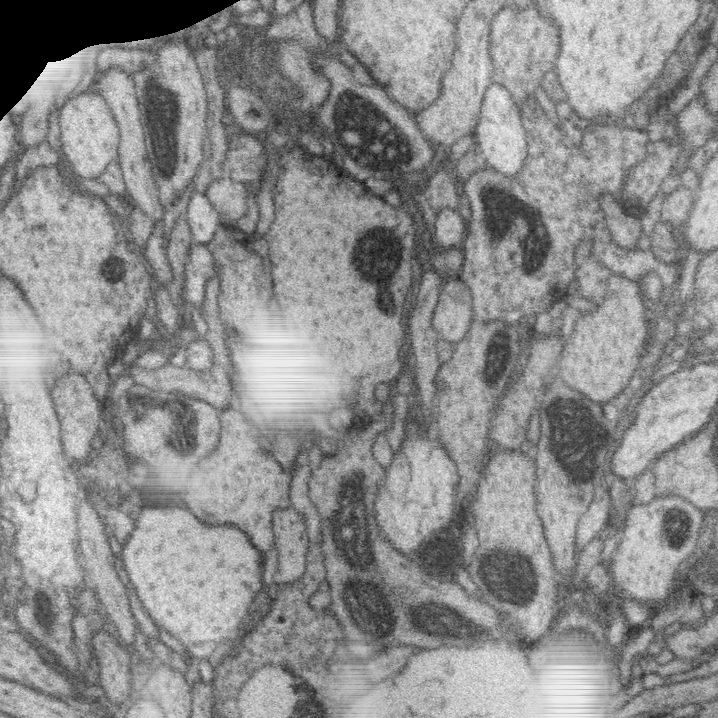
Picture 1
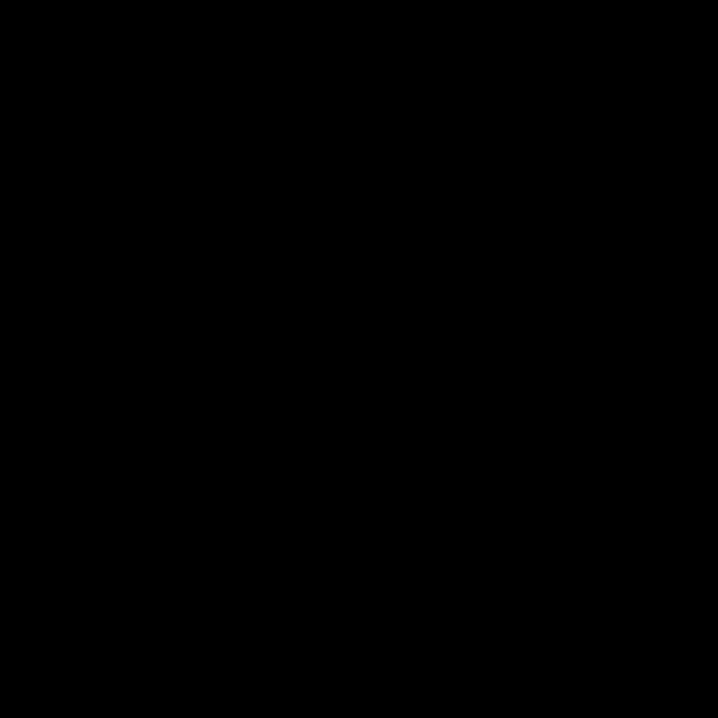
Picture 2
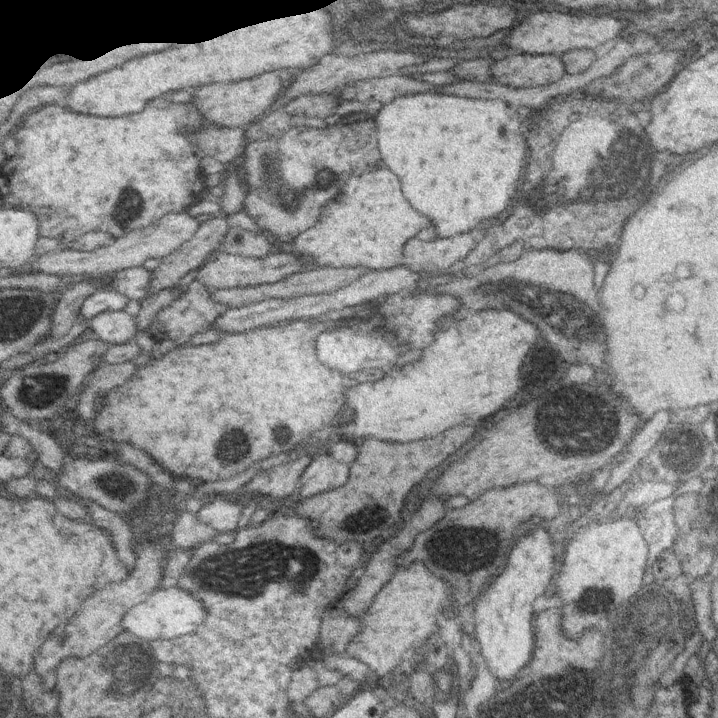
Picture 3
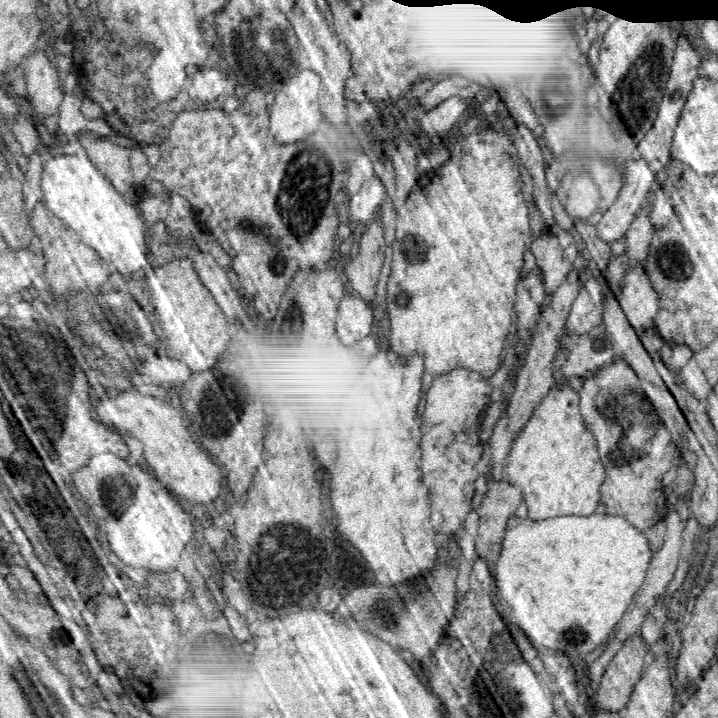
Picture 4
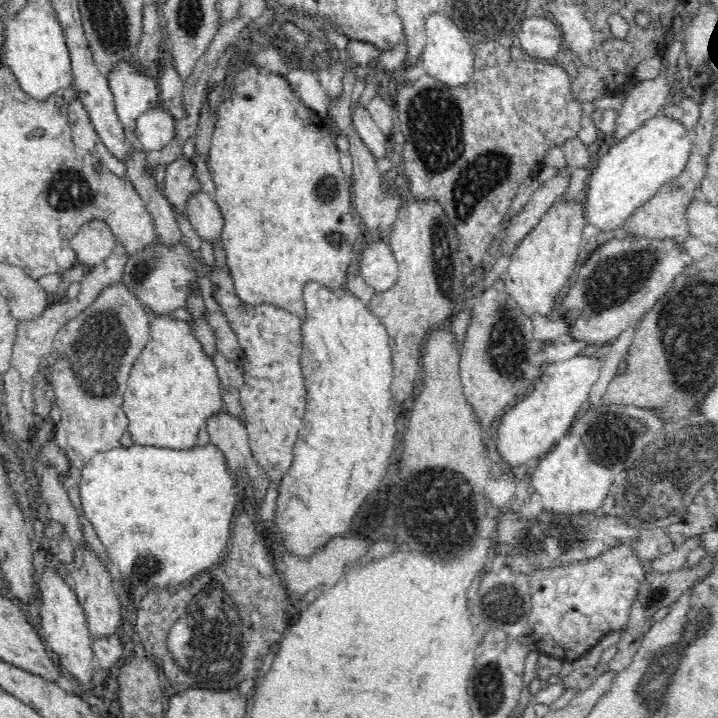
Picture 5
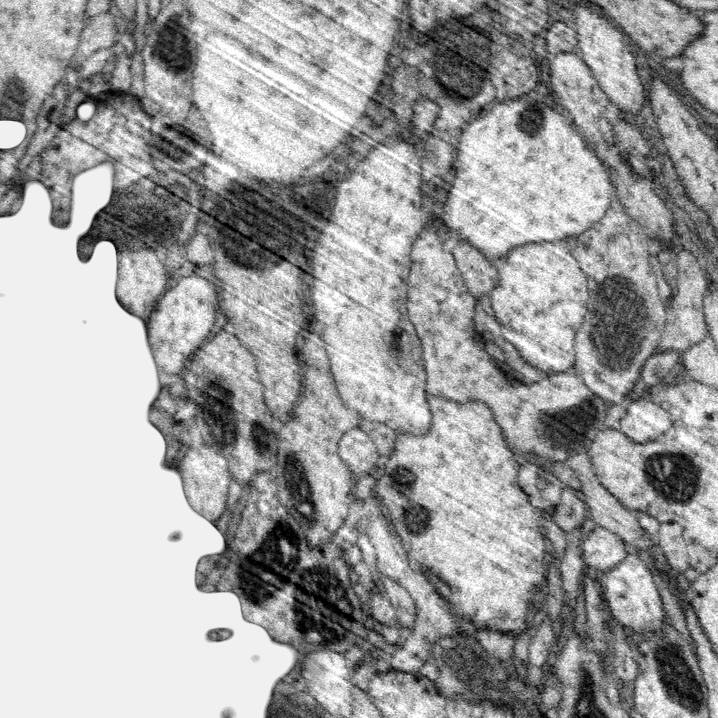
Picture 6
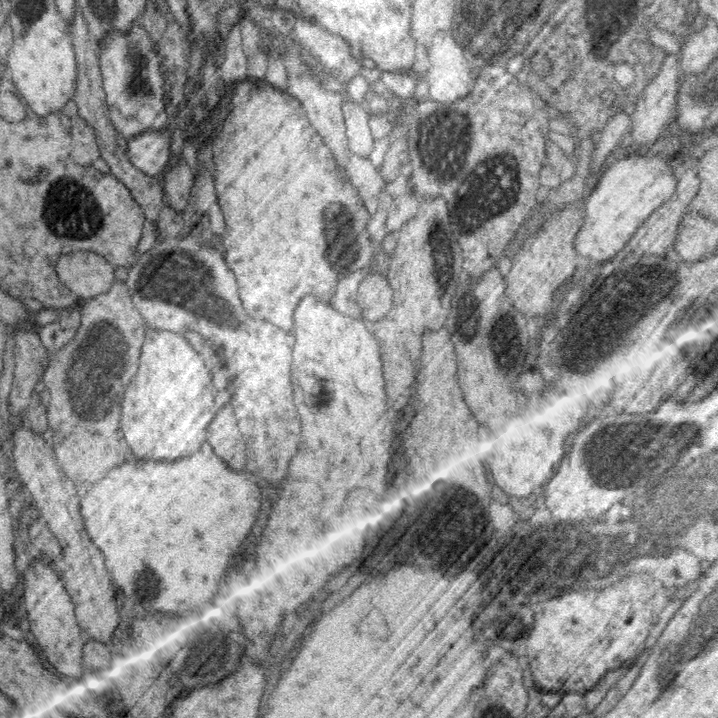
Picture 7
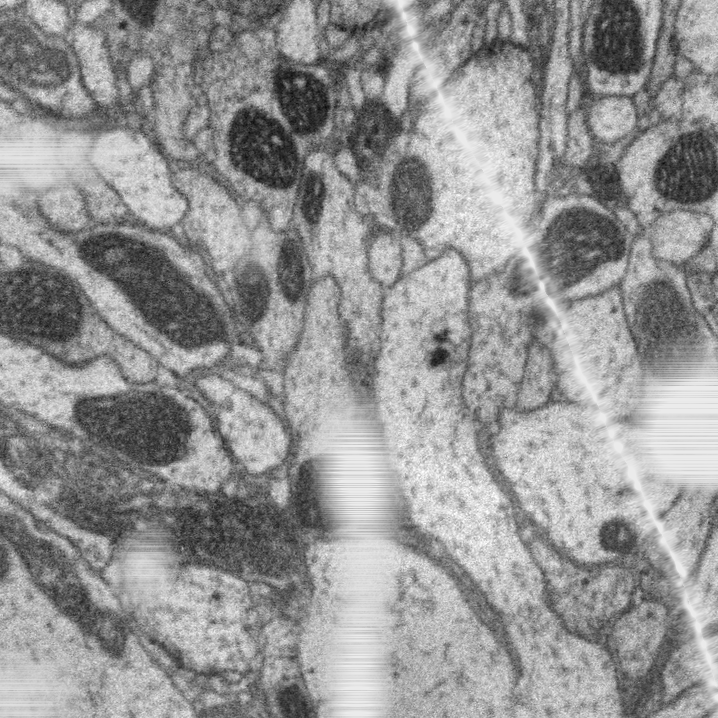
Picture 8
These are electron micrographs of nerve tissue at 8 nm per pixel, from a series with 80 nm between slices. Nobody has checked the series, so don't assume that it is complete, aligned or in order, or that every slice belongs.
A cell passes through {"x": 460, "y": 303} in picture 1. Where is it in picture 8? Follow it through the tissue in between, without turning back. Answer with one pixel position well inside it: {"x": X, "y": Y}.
{"x": 384, "y": 255}

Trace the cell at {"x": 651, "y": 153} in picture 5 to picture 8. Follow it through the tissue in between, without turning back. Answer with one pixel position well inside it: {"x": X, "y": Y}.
{"x": 126, "y": 160}

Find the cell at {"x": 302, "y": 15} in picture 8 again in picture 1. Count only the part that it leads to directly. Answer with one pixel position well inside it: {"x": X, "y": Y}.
{"x": 500, "y": 134}

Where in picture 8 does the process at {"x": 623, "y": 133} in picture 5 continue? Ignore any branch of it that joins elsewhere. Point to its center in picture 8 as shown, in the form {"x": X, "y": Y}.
{"x": 95, "y": 74}

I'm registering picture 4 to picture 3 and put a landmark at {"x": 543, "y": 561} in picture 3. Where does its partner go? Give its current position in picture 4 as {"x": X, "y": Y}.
{"x": 175, "y": 479}

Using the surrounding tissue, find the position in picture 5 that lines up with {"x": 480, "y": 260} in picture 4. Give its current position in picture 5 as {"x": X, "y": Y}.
{"x": 256, "y": 199}

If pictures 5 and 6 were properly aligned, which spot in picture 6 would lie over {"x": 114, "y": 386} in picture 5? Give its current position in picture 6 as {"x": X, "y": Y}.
{"x": 596, "y": 290}

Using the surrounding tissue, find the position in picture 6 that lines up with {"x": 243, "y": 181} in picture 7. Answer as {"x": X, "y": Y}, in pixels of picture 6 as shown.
{"x": 509, "y": 539}

